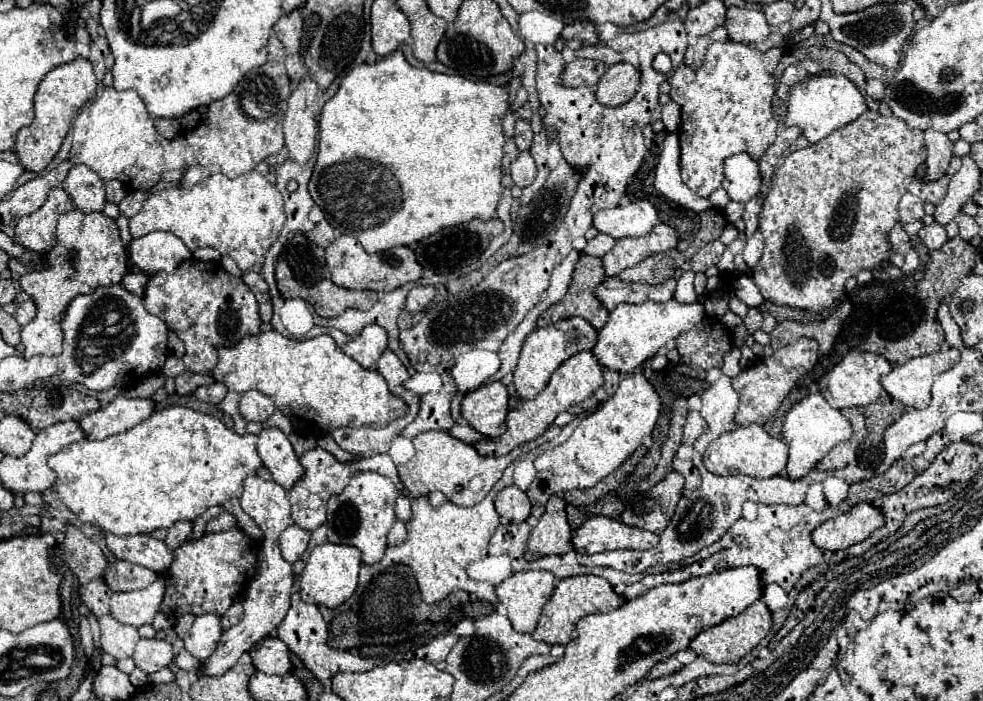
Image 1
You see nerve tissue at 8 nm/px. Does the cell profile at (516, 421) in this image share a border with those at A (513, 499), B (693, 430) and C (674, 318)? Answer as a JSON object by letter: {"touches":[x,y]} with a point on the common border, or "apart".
{"A":"apart","B":"apart","C":{"touches":[598,359]}}

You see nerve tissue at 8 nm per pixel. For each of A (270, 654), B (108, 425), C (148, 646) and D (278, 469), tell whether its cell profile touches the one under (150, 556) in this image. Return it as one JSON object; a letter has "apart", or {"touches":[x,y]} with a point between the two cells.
{"A":"apart","B":"apart","C":"apart","D":"apart"}

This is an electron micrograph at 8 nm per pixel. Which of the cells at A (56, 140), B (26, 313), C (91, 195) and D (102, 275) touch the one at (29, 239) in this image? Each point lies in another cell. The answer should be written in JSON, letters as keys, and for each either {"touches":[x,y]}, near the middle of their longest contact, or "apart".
{"A":"apart","B":"apart","C":{"touches":[68,195]},"D":{"touches":[55,227]}}

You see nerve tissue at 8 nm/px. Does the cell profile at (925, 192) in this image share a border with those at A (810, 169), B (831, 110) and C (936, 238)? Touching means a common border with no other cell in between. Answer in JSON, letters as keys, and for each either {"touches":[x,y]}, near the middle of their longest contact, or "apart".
{"A":{"touches":[912,181]},"B":"apart","C":"apart"}

